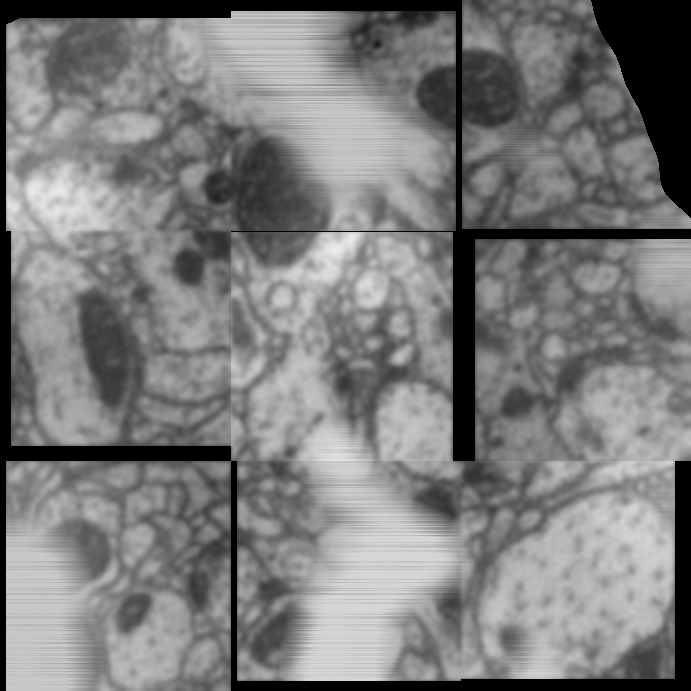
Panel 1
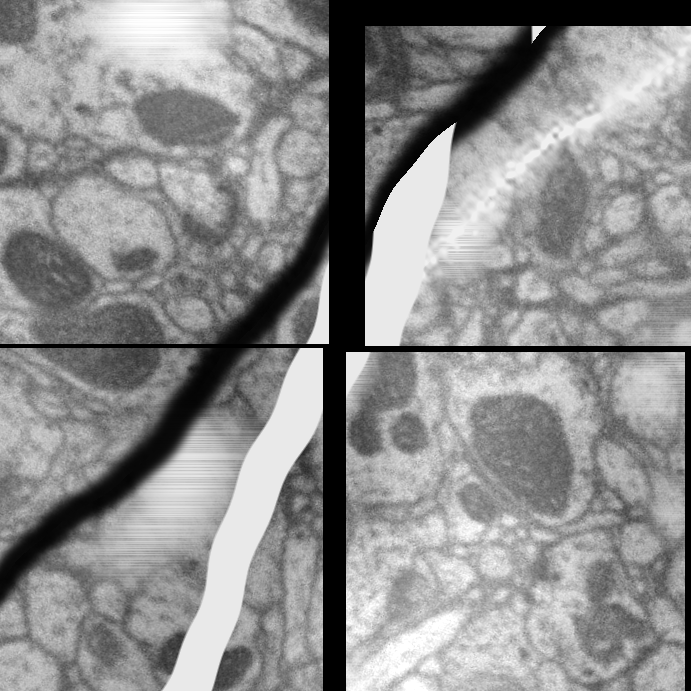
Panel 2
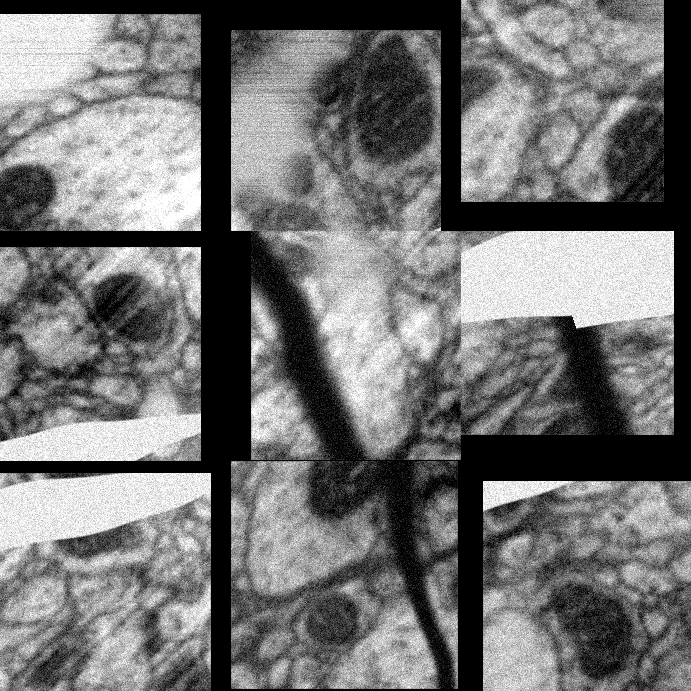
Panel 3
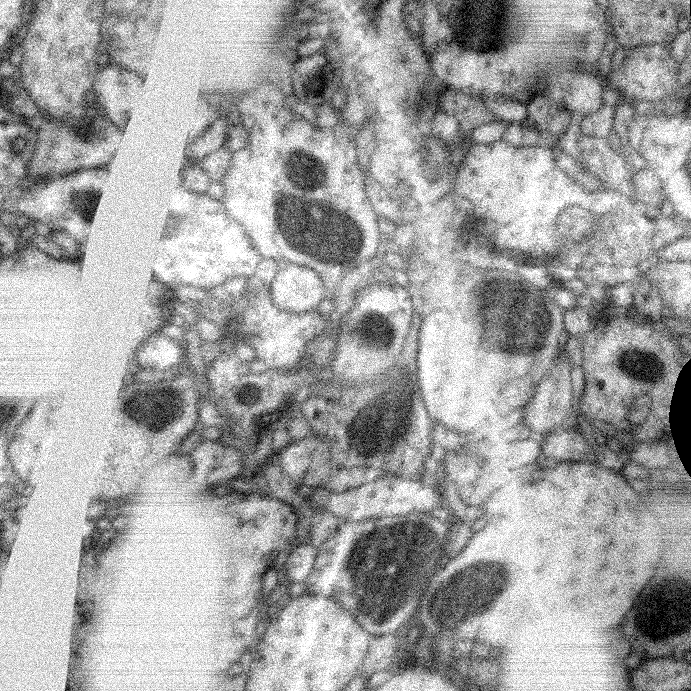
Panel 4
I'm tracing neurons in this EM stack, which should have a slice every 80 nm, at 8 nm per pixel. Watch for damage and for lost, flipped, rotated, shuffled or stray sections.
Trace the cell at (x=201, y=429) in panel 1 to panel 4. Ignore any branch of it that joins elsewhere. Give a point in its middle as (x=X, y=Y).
(x=295, y=289)

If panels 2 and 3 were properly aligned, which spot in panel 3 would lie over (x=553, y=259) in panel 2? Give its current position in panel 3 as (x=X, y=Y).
(x=550, y=570)

